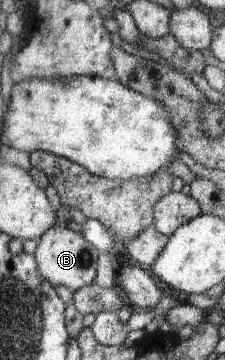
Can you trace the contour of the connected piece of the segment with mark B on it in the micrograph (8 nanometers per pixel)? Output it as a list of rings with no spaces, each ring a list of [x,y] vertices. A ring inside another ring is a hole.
[[[54,225],[38,238],[35,259],[39,260],[39,272],[53,286],[64,285],[75,292],[81,287],[90,285],[97,274],[96,260],[99,258],[99,248],[88,243],[80,232],[70,230],[66,225]]]

